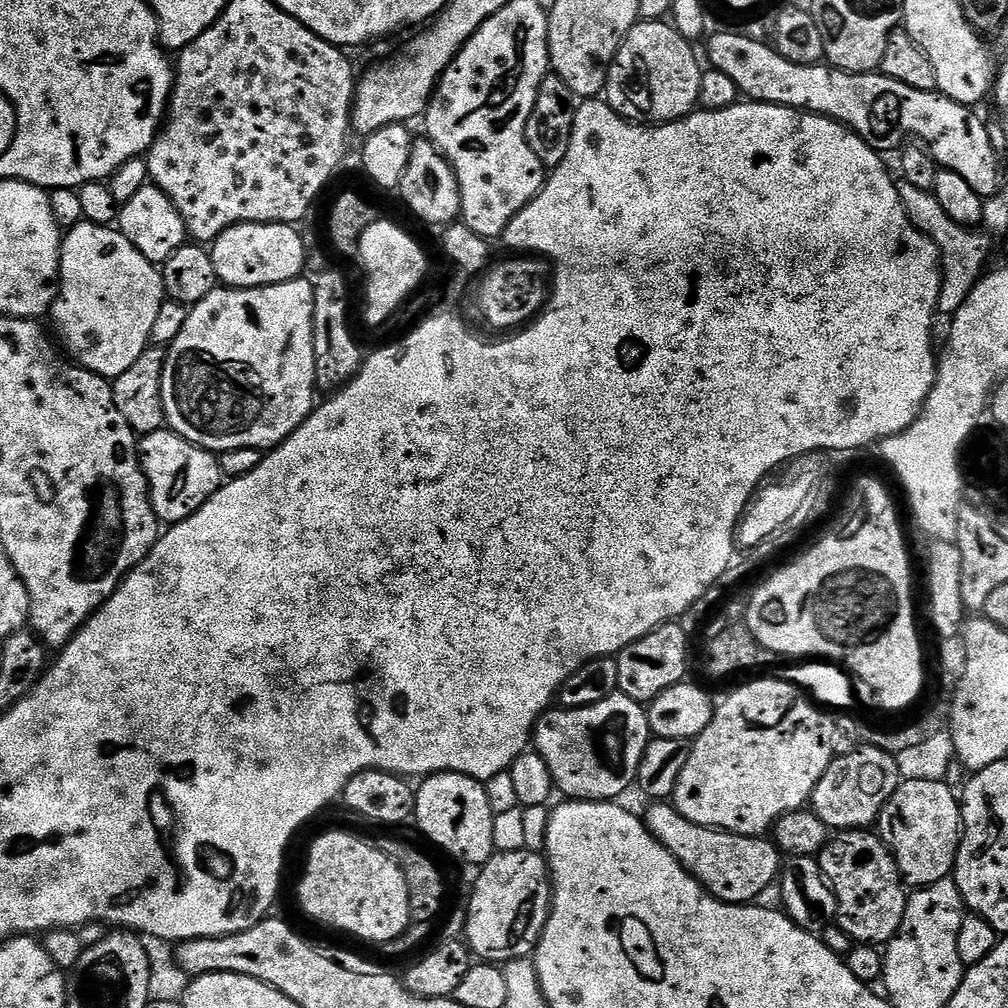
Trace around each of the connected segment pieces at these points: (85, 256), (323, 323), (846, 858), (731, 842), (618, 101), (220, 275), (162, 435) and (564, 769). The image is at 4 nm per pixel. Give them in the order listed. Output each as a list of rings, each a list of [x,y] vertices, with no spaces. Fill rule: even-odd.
[[[56,188],[49,196],[55,221],[61,229],[67,230],[60,245],[58,291],[56,299],[52,301],[50,320],[56,323],[56,328],[68,347],[67,355],[80,367],[89,368],[105,378],[126,374],[126,370],[130,370],[130,366],[134,366],[134,362],[138,362],[140,355],[150,347],[154,318],[158,318],[160,305],[166,299],[163,273],[119,229],[82,222],[82,202],[75,189]]]
[[[320,272],[312,280],[312,329],[316,378],[328,390],[336,390],[353,380],[360,370],[362,355],[348,325],[348,280],[340,272]]]
[[[844,830],[829,839],[818,859],[836,895],[835,923],[839,928],[856,944],[884,946],[894,939],[906,914],[909,893],[883,839],[872,830]]]
[[[656,802],[651,807],[646,815],[646,823],[652,834],[678,858],[683,868],[722,902],[750,904],[759,901],[760,895],[771,884],[773,887],[777,883],[782,872],[782,852],[771,839],[739,836],[720,828],[698,826],[668,802]]]
[[[658,20],[637,22],[608,65],[606,102],[625,120],[647,122],[652,126],[689,115],[700,98],[702,75],[702,67],[692,48],[695,47],[678,35],[671,23]]]
[[[239,224],[212,241],[216,279],[230,288],[265,288],[301,279],[304,240],[291,224]]]
[[[167,427],[159,428],[156,432],[147,433],[139,441],[138,447],[152,508],[156,511],[156,519],[165,525],[190,519],[220,489],[222,473],[217,453],[199,448],[177,432]]]
[[[617,694],[594,706],[553,707],[534,729],[534,748],[550,766],[553,785],[574,800],[615,801],[637,783],[650,739],[645,705]]]

